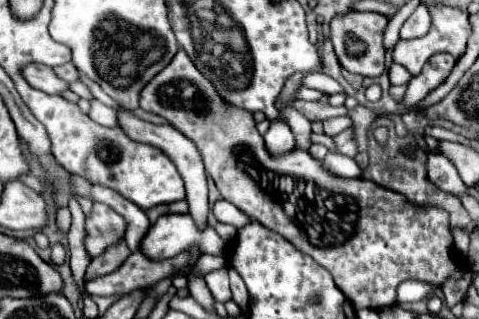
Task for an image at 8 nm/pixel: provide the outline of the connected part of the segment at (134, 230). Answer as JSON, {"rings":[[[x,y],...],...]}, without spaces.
{"rings":[[[93,185],[91,187],[91,199],[107,203],[111,209],[115,209],[119,215],[125,217],[125,221],[127,221],[127,235],[125,235],[127,247],[131,251],[139,251],[139,243],[141,243],[141,239],[145,237],[145,233],[149,229],[149,219],[147,219],[145,211],[139,209],[129,199],[125,199],[115,189],[109,189],[109,187],[103,187],[103,185]]]}

